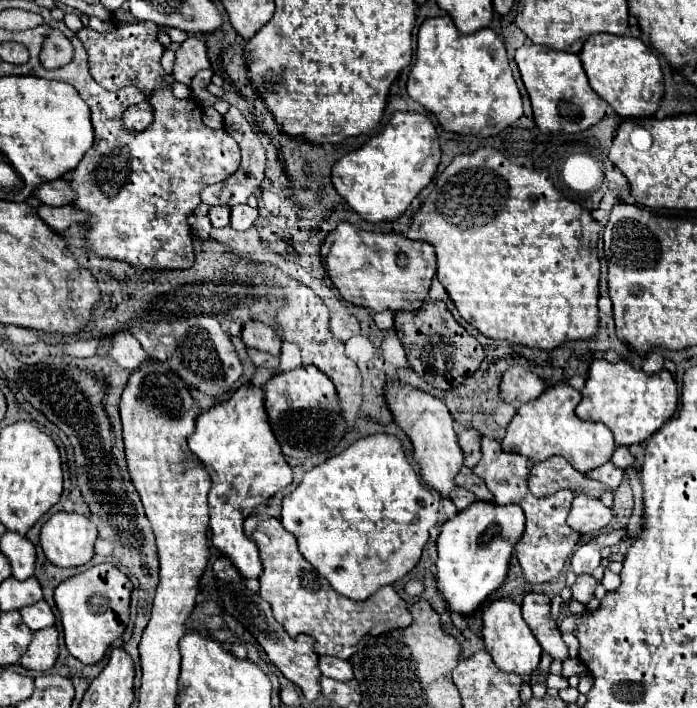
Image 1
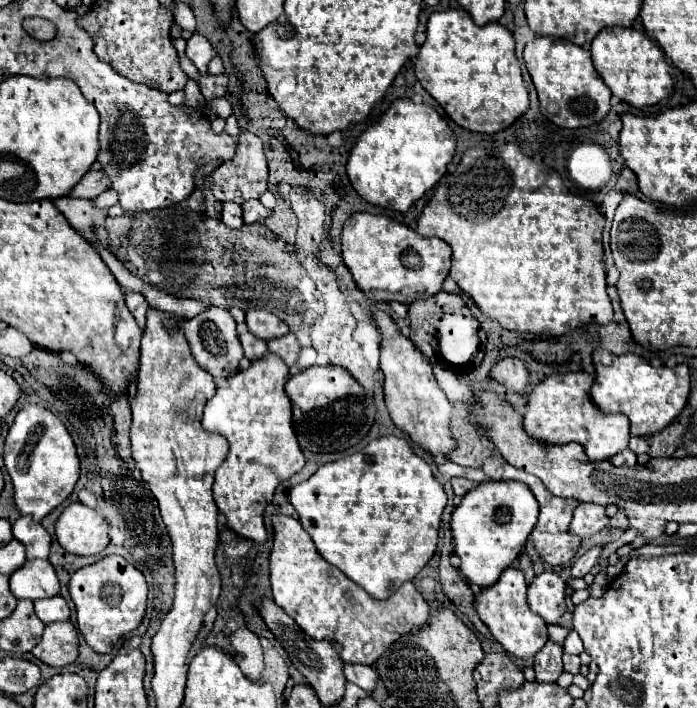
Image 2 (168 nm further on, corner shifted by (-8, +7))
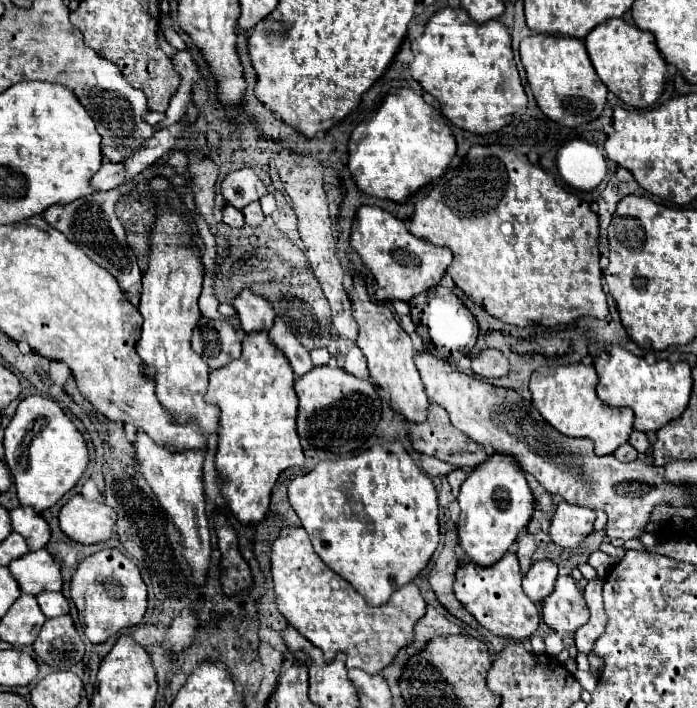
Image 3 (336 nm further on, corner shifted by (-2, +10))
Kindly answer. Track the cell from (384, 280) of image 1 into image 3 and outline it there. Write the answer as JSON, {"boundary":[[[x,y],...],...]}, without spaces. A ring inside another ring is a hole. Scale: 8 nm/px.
{"boundary":[[[360,206],[354,222],[352,222],[352,248],[360,254],[364,264],[370,268],[378,288],[376,298],[382,300],[412,300],[420,292],[436,286],[440,278],[446,274],[446,268],[452,262],[452,252],[448,248],[440,248],[434,244],[426,244],[426,240],[418,240],[412,236],[404,222],[394,218],[390,212],[378,206]]]}

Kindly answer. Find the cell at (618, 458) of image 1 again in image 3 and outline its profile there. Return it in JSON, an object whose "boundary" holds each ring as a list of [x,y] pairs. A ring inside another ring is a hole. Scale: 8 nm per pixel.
{"boundary":[[[634,430],[632,432],[632,436],[630,436],[630,440],[628,440],[640,454],[644,454],[646,450],[648,450],[648,446],[650,446],[650,440],[648,440],[648,436],[644,434],[644,432],[638,432],[638,430]]]}

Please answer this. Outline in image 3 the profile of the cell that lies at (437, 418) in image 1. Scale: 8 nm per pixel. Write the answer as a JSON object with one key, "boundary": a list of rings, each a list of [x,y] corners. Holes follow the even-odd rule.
{"boundary":[[[354,276],[354,286],[348,290],[348,298],[352,302],[352,316],[358,324],[358,338],[356,346],[362,350],[362,354],[368,360],[368,370],[370,378],[374,384],[378,384],[382,390],[390,394],[392,404],[396,404],[398,412],[406,420],[422,422],[426,420],[426,408],[428,408],[428,398],[424,394],[424,386],[418,374],[418,368],[414,364],[414,346],[410,336],[402,330],[394,314],[386,306],[378,306],[370,302],[364,278]]]}

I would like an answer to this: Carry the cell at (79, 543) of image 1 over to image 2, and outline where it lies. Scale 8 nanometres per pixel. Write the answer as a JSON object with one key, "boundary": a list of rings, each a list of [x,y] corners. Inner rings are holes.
{"boundary":[[[80,501],[70,503],[56,521],[58,543],[74,555],[98,555],[108,545],[108,523],[106,519],[82,505]]]}

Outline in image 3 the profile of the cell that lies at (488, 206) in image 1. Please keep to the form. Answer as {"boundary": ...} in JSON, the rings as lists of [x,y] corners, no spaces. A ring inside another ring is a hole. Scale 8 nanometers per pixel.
{"boundary":[[[496,144],[496,146],[472,146],[470,152],[466,154],[466,158],[462,160],[462,164],[458,164],[456,168],[448,168],[444,172],[444,176],[440,178],[440,182],[432,188],[432,192],[416,204],[416,212],[410,220],[410,232],[416,238],[422,238],[430,244],[450,248],[452,254],[454,254],[454,260],[448,266],[448,274],[452,276],[454,284],[466,296],[470,296],[476,304],[482,304],[488,314],[492,314],[494,318],[498,318],[506,324],[518,327],[528,327],[532,324],[556,326],[556,324],[572,322],[580,316],[594,316],[594,318],[606,318],[608,316],[606,294],[602,290],[602,270],[600,270],[600,264],[598,264],[598,260],[600,260],[600,252],[598,252],[598,216],[590,210],[588,202],[580,200],[572,192],[558,186],[552,174],[544,172],[540,166],[530,164],[526,160],[526,156],[522,156],[520,152],[514,152],[510,146],[500,146],[500,144]]]}

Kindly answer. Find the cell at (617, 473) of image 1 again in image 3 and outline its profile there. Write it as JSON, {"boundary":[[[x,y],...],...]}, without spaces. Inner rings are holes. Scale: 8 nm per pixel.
{"boundary":[[[622,444],[620,448],[614,450],[614,456],[616,456],[618,460],[622,460],[622,462],[632,462],[632,460],[638,458],[638,452],[636,452],[630,444]]]}

